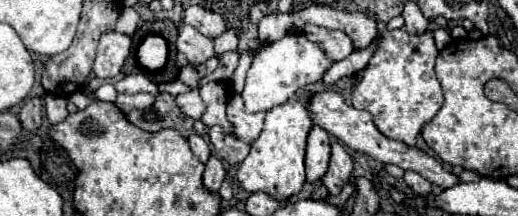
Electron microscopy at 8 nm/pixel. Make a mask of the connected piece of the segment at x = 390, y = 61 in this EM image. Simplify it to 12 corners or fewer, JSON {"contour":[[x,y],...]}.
{"contour":[[379,32],[353,88],[387,138],[415,146],[443,106],[433,34]]}

